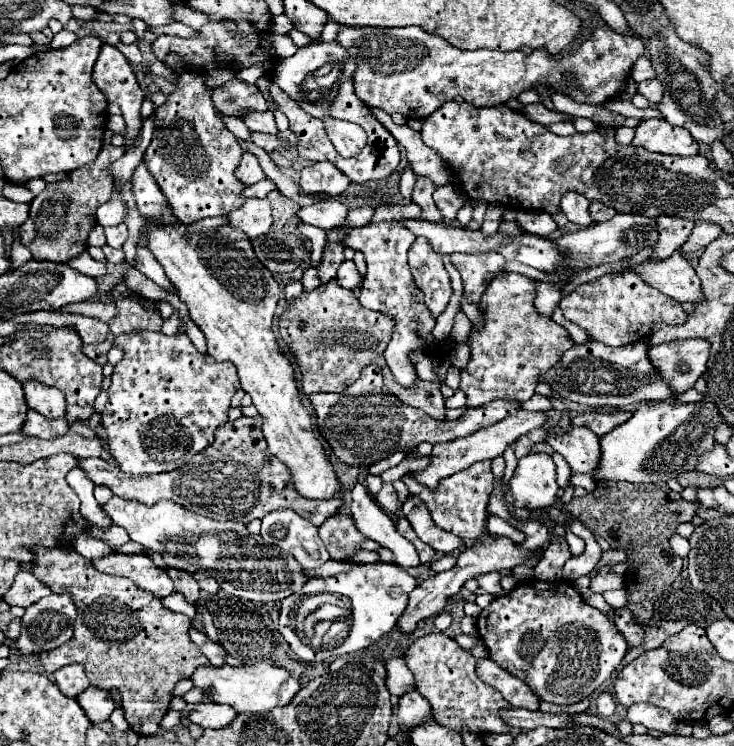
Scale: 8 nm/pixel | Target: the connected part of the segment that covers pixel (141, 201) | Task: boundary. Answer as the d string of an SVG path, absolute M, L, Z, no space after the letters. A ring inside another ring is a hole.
M143 162L133 172L133 194L137 200L137 208L143 218L151 218L153 222L169 224L173 216L173 210L165 206L165 196L155 184L153 176L147 168L143 168Z

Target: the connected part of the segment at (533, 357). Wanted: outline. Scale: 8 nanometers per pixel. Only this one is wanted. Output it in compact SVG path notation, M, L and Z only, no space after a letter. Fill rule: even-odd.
M501 274L497 276L481 296L477 308L481 310L483 316L483 328L481 330L471 330L471 336L467 340L471 348L471 358L469 364L461 370L461 390L467 396L467 406L469 408L479 408L483 404L489 404L491 400L515 400L515 402L527 402L535 394L537 380L543 372L547 372L557 360L563 356L573 346L573 340L569 332L559 326L553 320L545 320L537 314L533 306L535 290L533 290L533 280L523 276L523 274Z

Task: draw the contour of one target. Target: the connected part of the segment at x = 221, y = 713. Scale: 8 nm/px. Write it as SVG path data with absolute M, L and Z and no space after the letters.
M201 702L201 704L193 704L183 714L187 716L187 720L199 724L201 728L225 728L237 716L237 710L225 704Z

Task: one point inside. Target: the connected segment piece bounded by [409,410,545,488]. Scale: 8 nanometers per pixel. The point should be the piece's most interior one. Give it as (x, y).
(447, 459)

